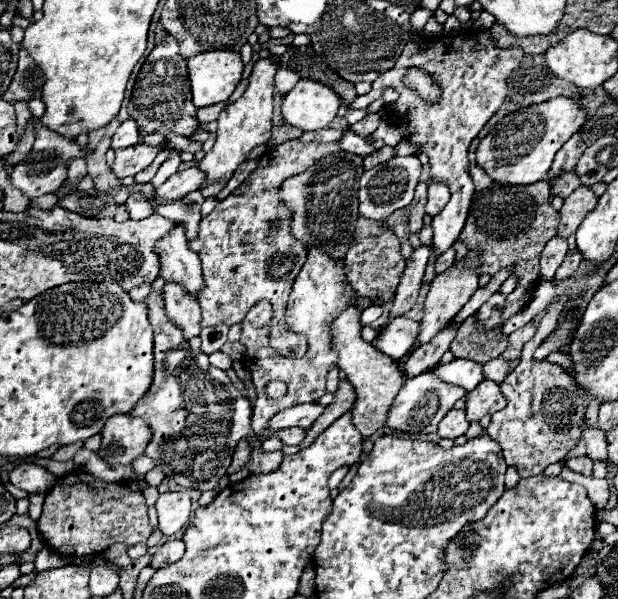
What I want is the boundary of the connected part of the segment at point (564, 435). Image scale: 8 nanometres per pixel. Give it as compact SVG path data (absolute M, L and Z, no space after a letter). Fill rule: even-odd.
M534 340L524 344L520 364L500 384L508 404L492 416L486 428L486 434L500 444L506 464L514 466L520 478L542 474L546 466L564 460L566 452L580 440L580 422L586 406L586 396L578 390L572 376L558 364L532 360L534 348Z

